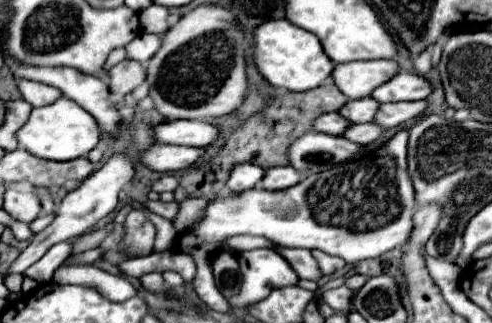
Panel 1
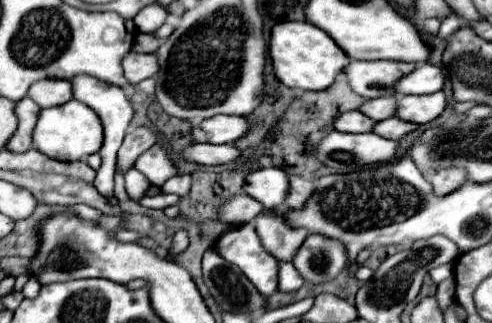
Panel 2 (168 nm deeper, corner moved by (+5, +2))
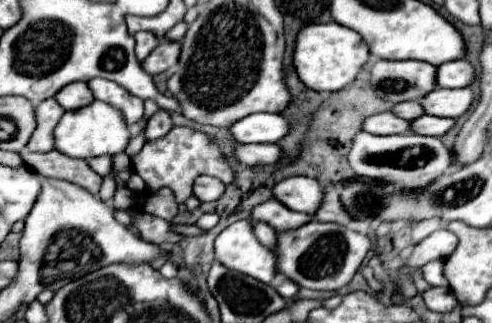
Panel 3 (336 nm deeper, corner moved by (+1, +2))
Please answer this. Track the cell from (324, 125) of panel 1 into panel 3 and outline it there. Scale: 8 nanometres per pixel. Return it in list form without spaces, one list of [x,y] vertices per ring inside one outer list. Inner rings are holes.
[[[378,113],[364,121],[364,131],[372,135],[396,135],[410,133],[410,121],[396,117],[394,113]]]

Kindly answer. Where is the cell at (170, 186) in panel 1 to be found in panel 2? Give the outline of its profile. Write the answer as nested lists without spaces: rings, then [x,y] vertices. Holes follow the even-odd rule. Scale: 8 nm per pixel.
[[[176,175],[176,177],[170,177],[160,189],[162,189],[162,193],[186,195],[186,193],[190,191],[190,175]]]

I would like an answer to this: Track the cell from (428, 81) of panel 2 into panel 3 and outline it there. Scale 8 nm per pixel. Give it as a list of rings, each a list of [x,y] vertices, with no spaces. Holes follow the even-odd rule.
[[[464,59],[450,61],[438,67],[438,87],[450,87],[450,89],[468,87],[474,81],[474,77],[476,77],[474,67]]]

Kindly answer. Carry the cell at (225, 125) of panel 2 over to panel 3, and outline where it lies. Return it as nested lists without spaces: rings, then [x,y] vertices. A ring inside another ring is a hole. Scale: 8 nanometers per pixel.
[[[254,113],[230,127],[238,143],[278,143],[290,129],[290,119],[280,113]]]

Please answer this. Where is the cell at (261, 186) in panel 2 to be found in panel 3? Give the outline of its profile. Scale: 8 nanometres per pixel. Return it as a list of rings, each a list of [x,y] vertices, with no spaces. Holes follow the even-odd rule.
[[[288,177],[274,187],[274,197],[294,211],[314,215],[324,199],[324,185],[310,177]]]

